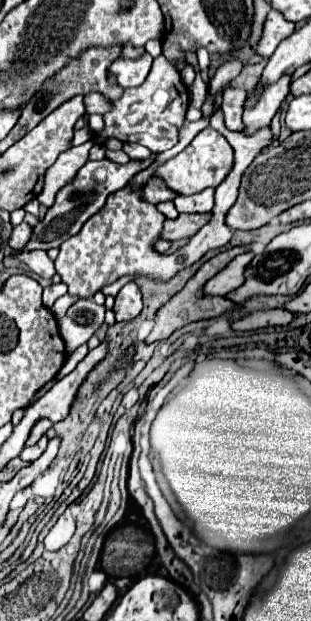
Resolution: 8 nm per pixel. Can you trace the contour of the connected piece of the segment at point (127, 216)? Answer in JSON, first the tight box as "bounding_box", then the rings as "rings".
{"bounding_box":[56,108,272,298],"rings":[[[220,108],[212,114],[210,126],[220,134],[224,134],[228,144],[234,148],[234,166],[224,178],[224,182],[216,188],[216,204],[212,208],[212,220],[203,226],[194,238],[190,238],[190,242],[184,248],[180,248],[180,252],[160,254],[154,250],[154,242],[160,238],[162,222],[166,218],[162,212],[156,210],[154,204],[142,198],[142,186],[134,190],[132,182],[128,182],[124,188],[108,196],[106,204],[94,216],[88,218],[88,222],[82,226],[78,234],[62,242],[60,254],[56,258],[56,272],[62,276],[62,282],[68,286],[70,296],[92,298],[98,290],[102,290],[102,286],[112,284],[122,276],[134,276],[134,278],[146,276],[158,282],[166,282],[174,278],[180,270],[198,262],[206,254],[206,250],[222,248],[224,244],[228,244],[228,240],[232,238],[232,228],[226,224],[226,214],[236,202],[240,178],[244,170],[250,166],[250,162],[254,160],[254,156],[260,152],[260,148],[272,144],[272,134],[270,128],[256,132],[256,136],[244,136],[242,132],[228,130]]]}

